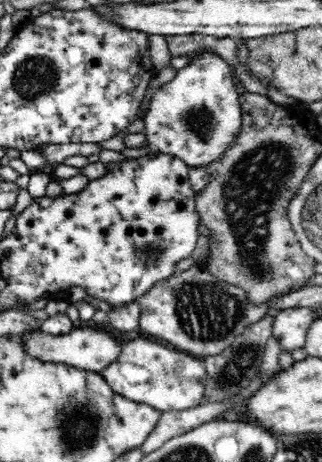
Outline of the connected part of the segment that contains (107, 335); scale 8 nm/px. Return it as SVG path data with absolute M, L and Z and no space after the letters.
M91 326L72 328L68 333L51 336L41 330L28 332L25 335L26 351L44 362L64 363L78 370L100 374L108 365L118 361L124 342L117 339L113 333L99 330Z

